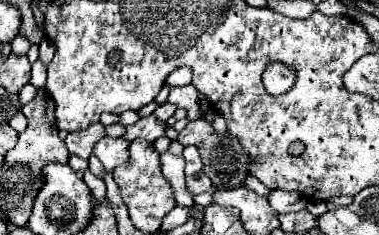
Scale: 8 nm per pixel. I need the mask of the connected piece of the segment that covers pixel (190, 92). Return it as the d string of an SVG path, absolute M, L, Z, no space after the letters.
M192 84L180 86L180 88L170 88L170 94L168 94L168 102L176 104L178 108L186 108L190 120L200 118L200 108L196 104L196 98L198 98L198 92L194 90Z

